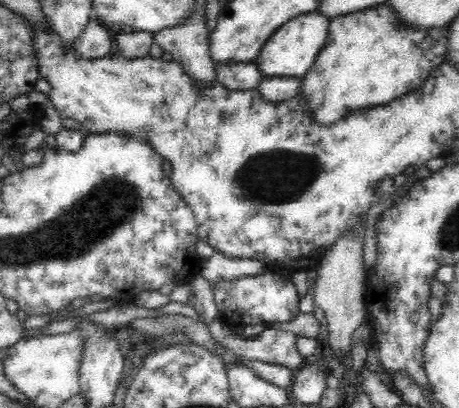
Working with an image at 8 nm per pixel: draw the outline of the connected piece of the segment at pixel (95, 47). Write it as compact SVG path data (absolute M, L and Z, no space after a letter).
M90 20L73 42L76 55L83 59L98 59L110 53L110 32L98 20Z

